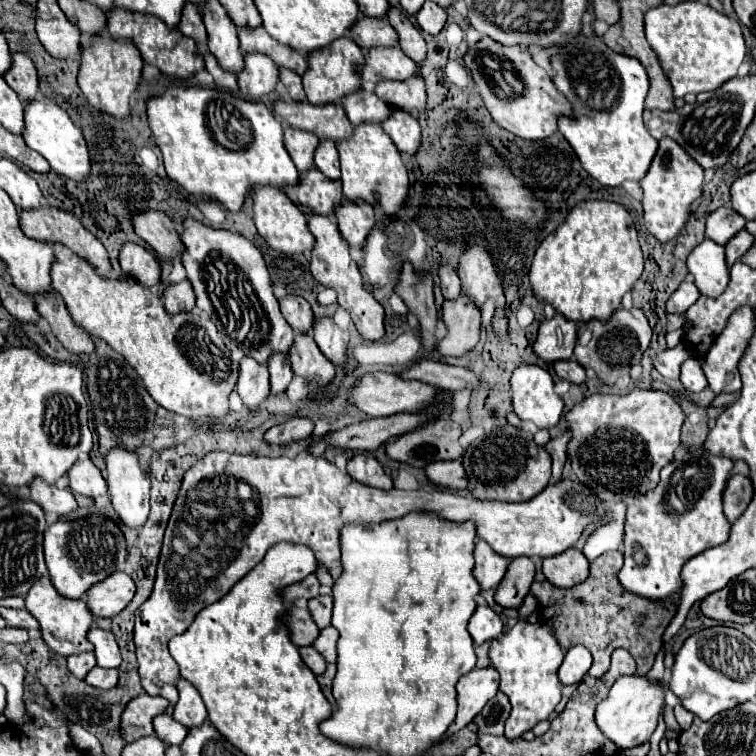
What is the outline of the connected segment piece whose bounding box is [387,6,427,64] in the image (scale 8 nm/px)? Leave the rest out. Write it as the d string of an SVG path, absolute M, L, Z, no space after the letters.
M391 6L391 10L387 12L387 18L391 22L391 26L395 28L397 36L399 36L399 46L401 50L417 64L421 64L425 60L427 54L427 44L421 36L421 32L411 24L411 20L395 6Z

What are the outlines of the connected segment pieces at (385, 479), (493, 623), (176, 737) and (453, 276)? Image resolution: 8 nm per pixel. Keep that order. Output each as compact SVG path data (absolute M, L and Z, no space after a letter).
M371 454L353 456L347 462L347 472L353 480L357 480L365 486L373 486L373 488L381 488L381 490L393 488L393 480L383 472L381 464Z
M477 606L469 620L469 634L475 644L483 644L503 634L503 622L489 606Z
M161 714L161 716L153 718L153 726L155 726L155 734L157 734L163 742L175 744L175 746L179 746L179 744L185 740L187 732L189 732L185 726L181 726L181 724L179 724L173 716L169 716L169 714Z
M447 262L439 264L439 278L441 278L441 292L445 298L457 298L461 294L461 284L455 268Z

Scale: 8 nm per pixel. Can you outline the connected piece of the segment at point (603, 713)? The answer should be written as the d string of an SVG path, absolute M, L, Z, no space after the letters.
M621 676L609 696L597 706L595 712L595 722L599 730L615 744L619 750L627 750L633 746L639 746L647 742L657 726L659 712L663 708L663 686L649 682L647 678L639 676Z

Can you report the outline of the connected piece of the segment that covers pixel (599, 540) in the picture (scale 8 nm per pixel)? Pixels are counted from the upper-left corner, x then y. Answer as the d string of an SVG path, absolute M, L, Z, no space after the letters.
M625 504L613 506L613 520L607 526L597 528L589 536L589 540L583 548L583 554L589 562L595 560L597 556L601 556L603 552L617 550L619 542L623 540L623 520L625 520Z

